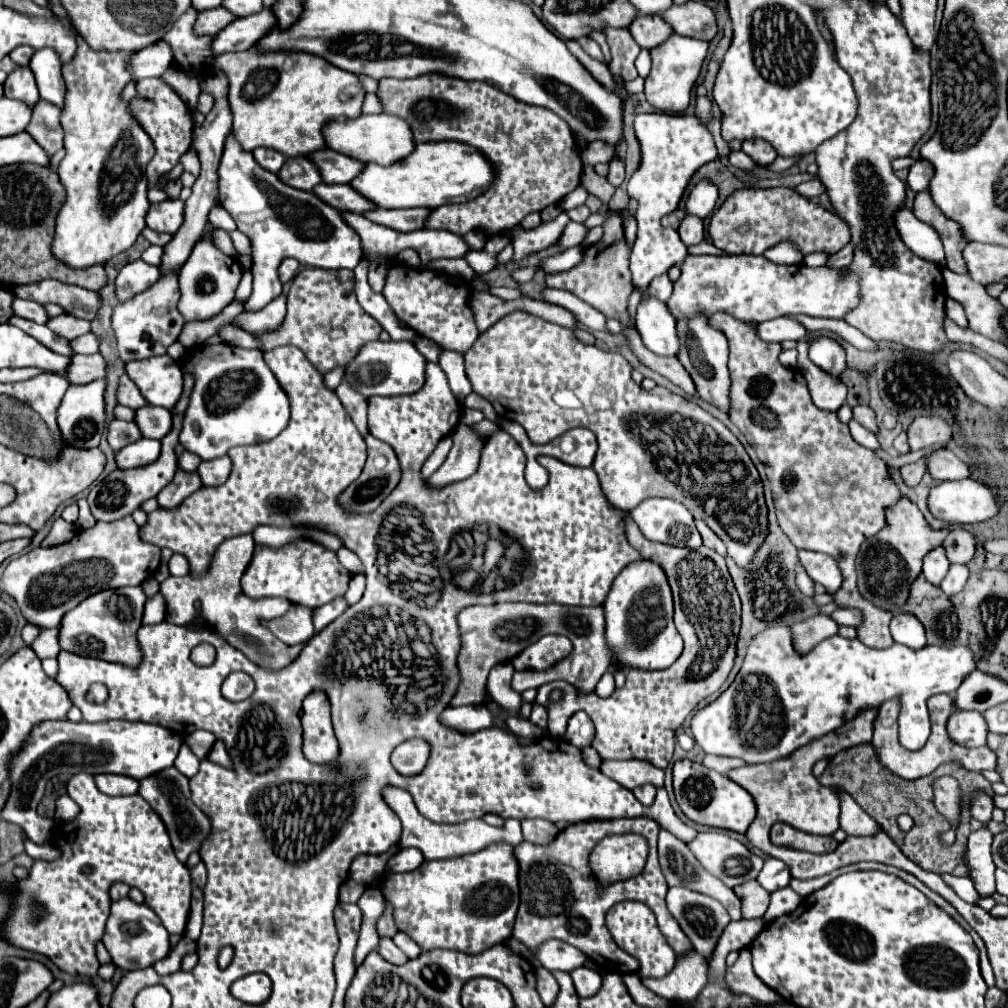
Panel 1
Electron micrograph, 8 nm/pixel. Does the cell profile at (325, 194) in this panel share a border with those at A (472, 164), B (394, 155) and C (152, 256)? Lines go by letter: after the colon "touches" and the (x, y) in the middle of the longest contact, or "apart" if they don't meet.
A: touches (363, 195)
B: apart
C: apart

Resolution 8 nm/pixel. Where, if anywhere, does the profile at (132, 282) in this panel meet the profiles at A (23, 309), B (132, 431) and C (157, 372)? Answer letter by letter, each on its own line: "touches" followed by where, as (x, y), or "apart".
A: apart
B: apart
C: apart

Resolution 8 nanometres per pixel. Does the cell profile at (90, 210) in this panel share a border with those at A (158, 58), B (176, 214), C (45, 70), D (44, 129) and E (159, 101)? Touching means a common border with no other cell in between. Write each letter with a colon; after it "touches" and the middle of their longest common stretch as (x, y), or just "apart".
A: touches (129, 67)
B: touches (146, 214)
C: touches (65, 85)
D: touches (62, 127)
E: touches (151, 140)

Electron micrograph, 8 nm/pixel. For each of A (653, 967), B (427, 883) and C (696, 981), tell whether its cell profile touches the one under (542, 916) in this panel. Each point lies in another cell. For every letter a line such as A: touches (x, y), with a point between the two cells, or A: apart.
A: touches (656, 925)
B: touches (519, 891)
C: touches (685, 953)

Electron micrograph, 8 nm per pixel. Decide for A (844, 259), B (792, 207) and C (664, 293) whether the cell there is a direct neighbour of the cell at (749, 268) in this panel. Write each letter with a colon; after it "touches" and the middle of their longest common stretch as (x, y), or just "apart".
A: touches (835, 267)
B: touches (743, 253)
C: touches (672, 292)

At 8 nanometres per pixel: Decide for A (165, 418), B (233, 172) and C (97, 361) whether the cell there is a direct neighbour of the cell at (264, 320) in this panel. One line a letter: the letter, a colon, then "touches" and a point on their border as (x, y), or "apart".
A: apart
B: touches (263, 307)
C: apart

